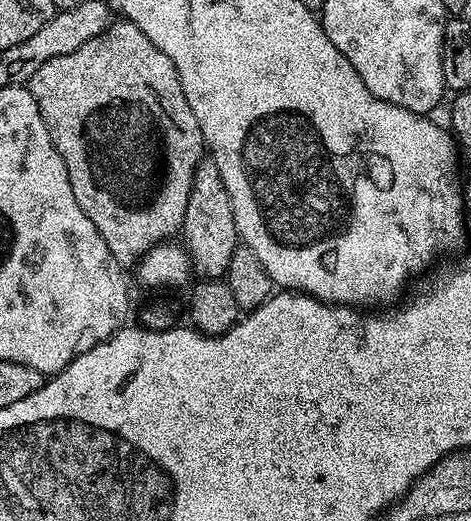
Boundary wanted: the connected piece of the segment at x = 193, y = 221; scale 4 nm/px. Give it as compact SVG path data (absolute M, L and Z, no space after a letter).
M209 157L203 158L194 174L180 239L190 255L193 274L202 279L222 279L228 269L228 261L232 261L232 253L240 245L232 201L228 197L228 189L224 189L224 177L220 177L220 169L216 169L214 160Z

